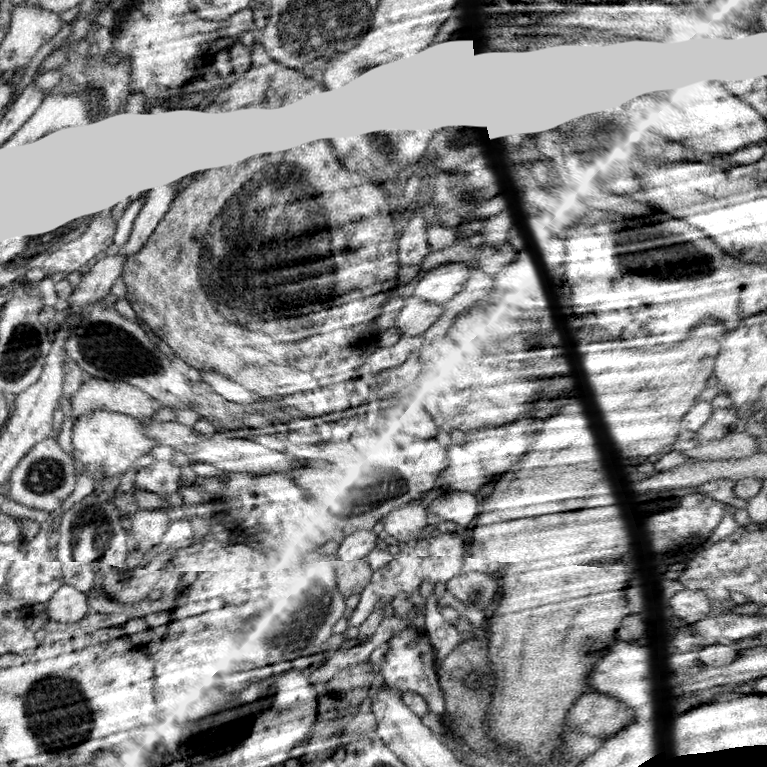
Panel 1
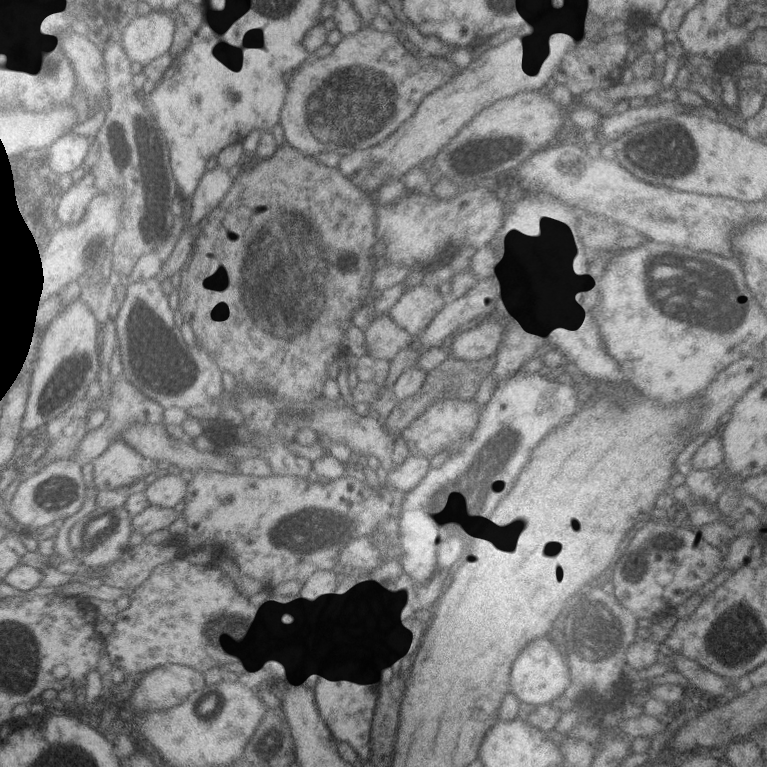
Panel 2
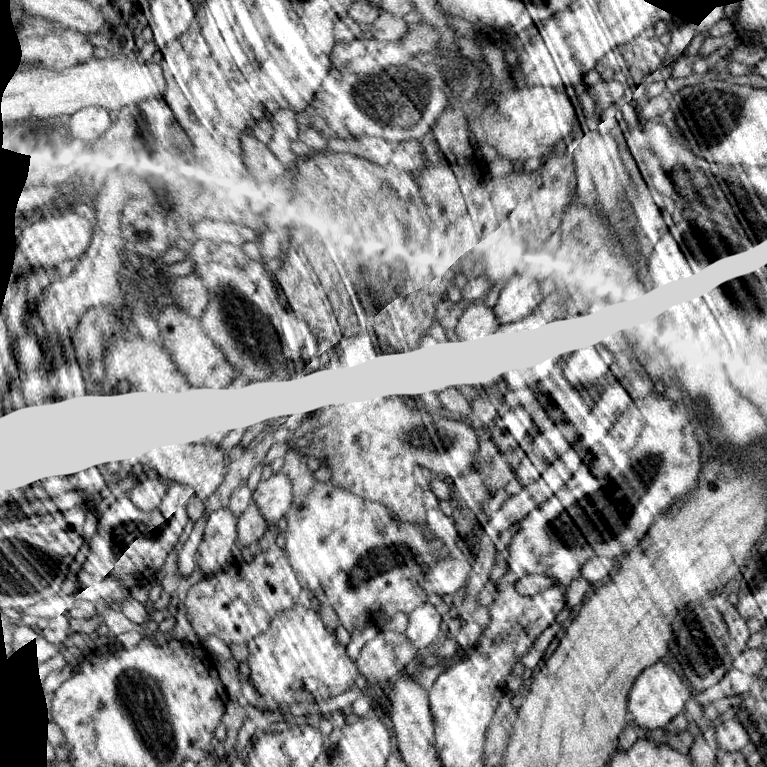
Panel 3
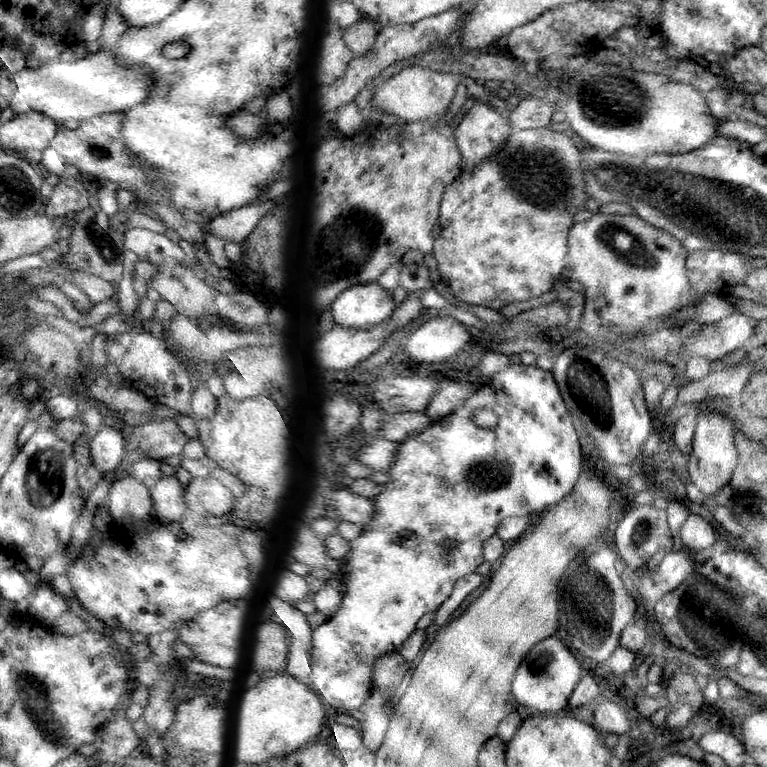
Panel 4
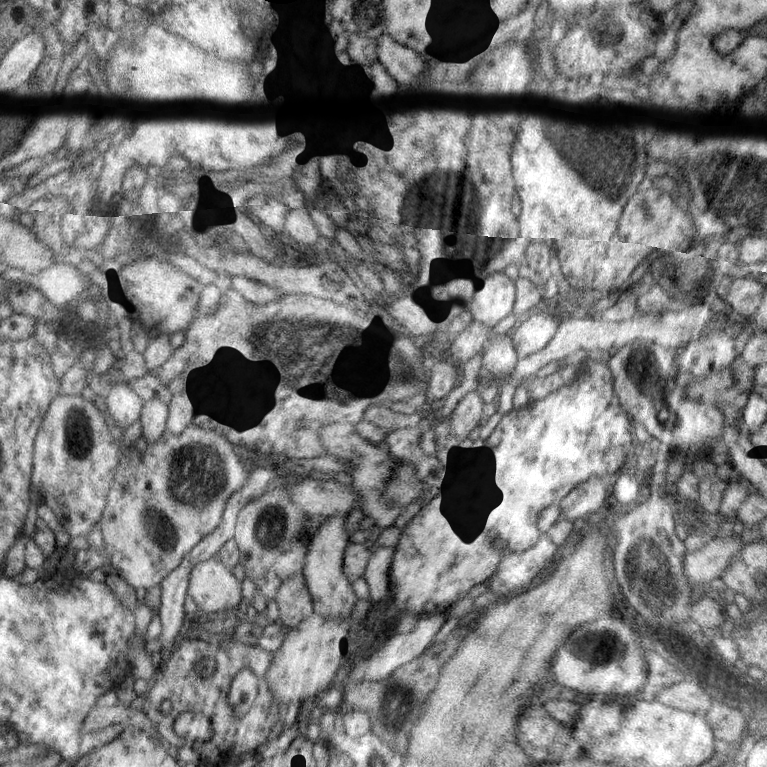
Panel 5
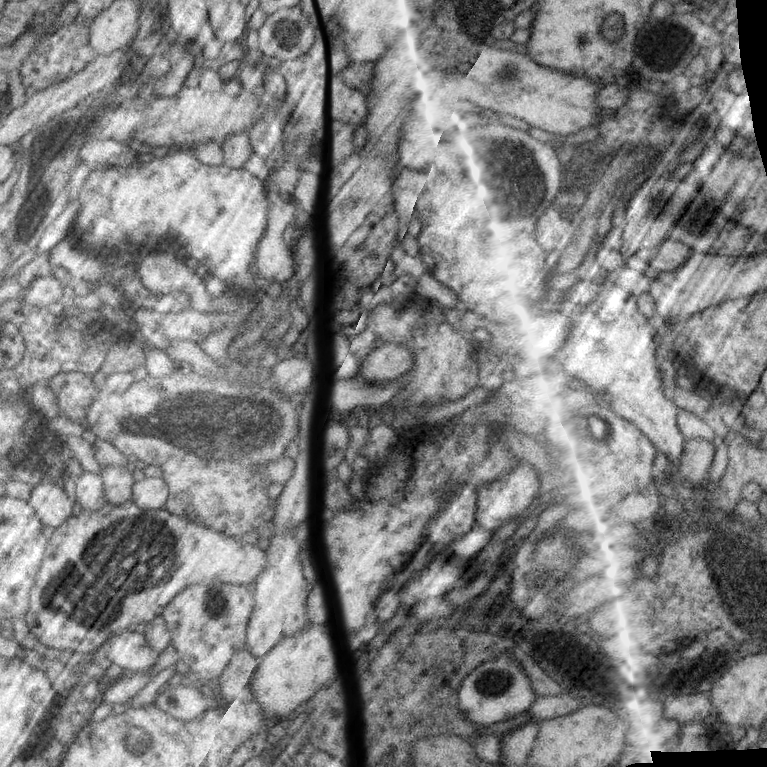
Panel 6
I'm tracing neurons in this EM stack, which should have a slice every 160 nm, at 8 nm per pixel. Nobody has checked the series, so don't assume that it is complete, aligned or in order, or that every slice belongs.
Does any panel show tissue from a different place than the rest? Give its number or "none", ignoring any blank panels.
none

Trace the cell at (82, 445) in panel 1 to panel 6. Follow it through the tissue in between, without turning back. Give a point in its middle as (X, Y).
(53, 506)

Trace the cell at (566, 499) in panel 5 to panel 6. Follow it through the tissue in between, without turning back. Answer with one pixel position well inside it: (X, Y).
(503, 501)

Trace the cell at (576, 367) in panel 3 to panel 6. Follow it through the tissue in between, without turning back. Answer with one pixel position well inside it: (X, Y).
(390, 362)

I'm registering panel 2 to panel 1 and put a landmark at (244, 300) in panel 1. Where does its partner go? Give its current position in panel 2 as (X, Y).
(264, 301)

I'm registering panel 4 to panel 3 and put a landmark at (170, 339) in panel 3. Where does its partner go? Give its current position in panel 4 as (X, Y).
(120, 360)

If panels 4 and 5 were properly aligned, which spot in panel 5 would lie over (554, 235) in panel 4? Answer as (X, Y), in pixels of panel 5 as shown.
(608, 208)

